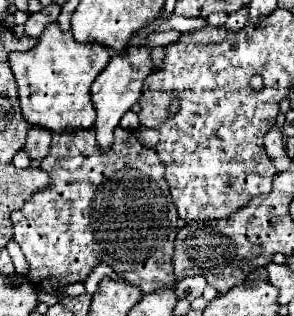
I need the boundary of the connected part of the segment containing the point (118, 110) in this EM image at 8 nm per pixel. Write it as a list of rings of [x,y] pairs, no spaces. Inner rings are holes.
[[[137,36],[131,38],[129,48],[121,56],[113,56],[107,68],[95,78],[91,86],[91,102],[97,112],[95,118],[95,134],[101,150],[109,150],[113,146],[113,130],[119,126],[119,120],[123,114],[141,98],[141,86],[143,80],[153,72],[153,62],[151,62],[151,52],[139,50],[137,48]]]

